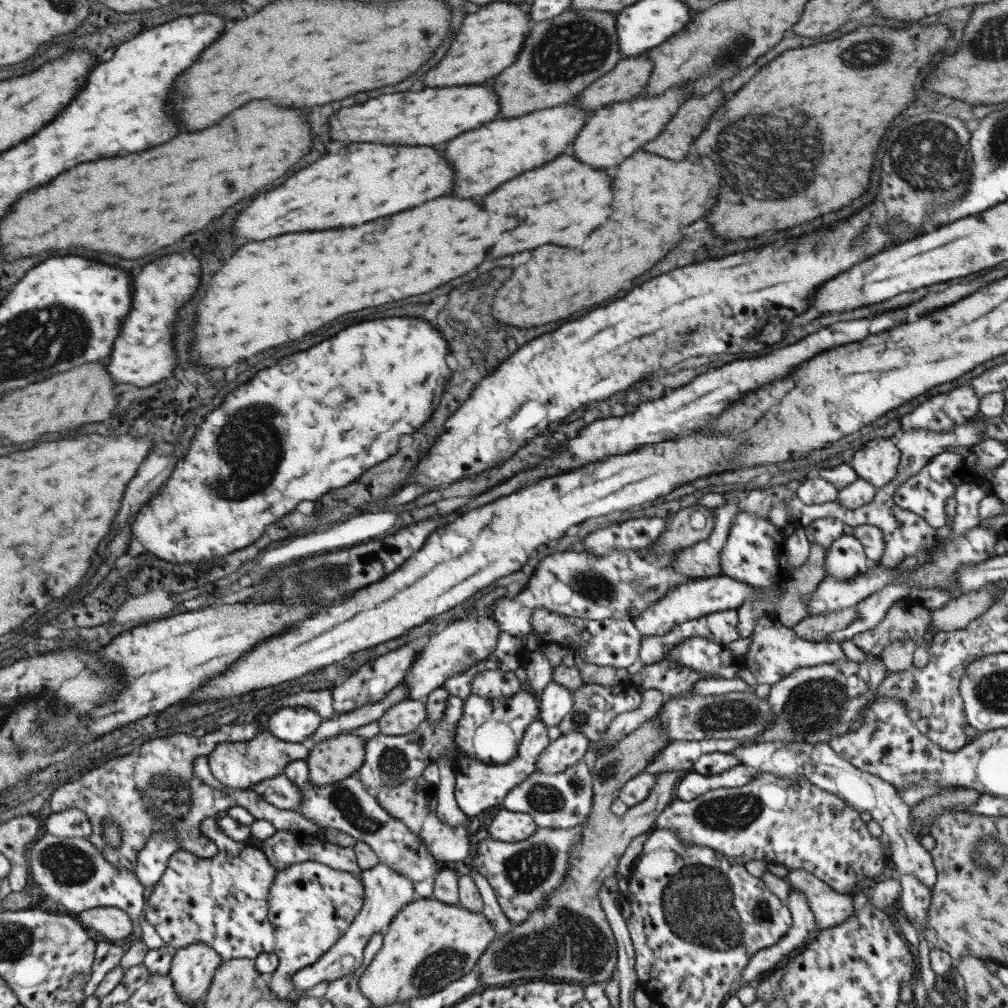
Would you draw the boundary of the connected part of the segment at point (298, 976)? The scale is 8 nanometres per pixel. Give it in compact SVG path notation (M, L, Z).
M378 863L373 868L361 870L359 880L363 886L364 897L360 910L357 911L341 938L337 939L337 942L332 944L317 962L313 962L313 965L295 972L290 980L293 989L307 991L315 984L323 982L323 980L331 982L345 976L346 973L353 972L362 964L363 948L368 943L370 935L374 932L383 933L395 914L404 905L414 900L411 882L407 878L403 878L402 874L389 870L385 864Z

